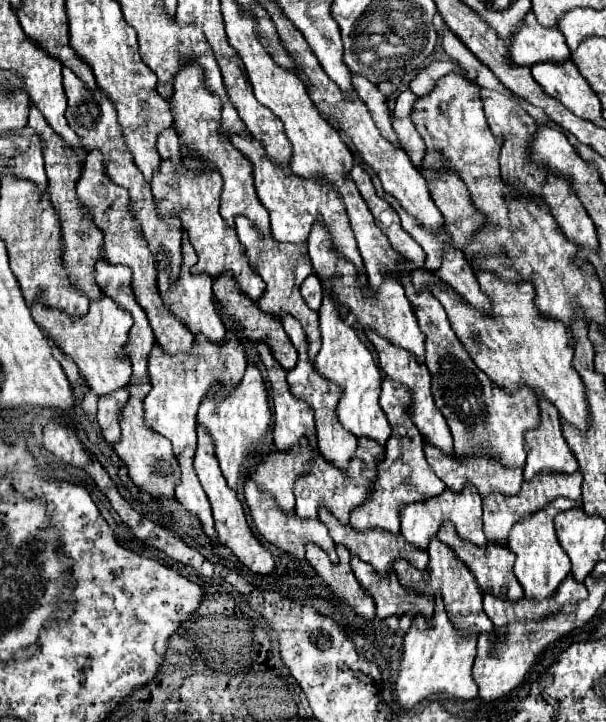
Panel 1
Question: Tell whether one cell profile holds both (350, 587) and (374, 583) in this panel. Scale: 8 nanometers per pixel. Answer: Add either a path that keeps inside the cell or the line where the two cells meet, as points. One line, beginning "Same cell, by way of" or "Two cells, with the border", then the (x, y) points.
Two cells, with the border (350, 556), (350, 566), (355, 577), (363, 586), (363, 589), (370, 593), (375, 600), (376, 618)

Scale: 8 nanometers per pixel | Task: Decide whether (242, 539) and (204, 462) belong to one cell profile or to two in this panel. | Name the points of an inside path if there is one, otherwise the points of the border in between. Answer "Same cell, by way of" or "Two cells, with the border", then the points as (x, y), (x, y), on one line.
Same cell, by way of (241, 523)

